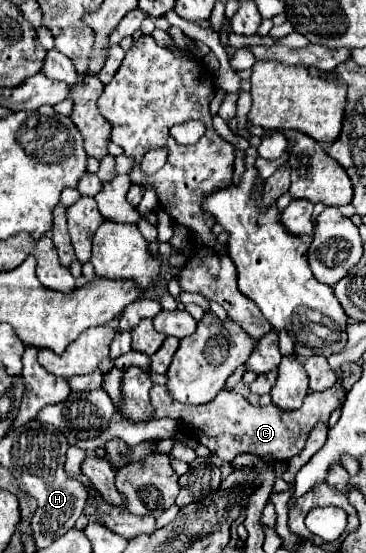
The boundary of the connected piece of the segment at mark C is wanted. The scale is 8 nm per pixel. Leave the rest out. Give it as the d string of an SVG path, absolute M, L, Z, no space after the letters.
M153 386L151 402L157 412L155 418L171 418L181 428L195 430L195 436L199 438L199 442L225 462L233 460L241 452L251 452L251 454L257 454L261 458L271 458L271 460L279 460L279 458L289 460L291 456L295 456L303 450L311 428L315 428L319 422L327 422L331 412L343 406L345 394L347 392L341 386L329 388L321 394L309 392L305 396L303 406L289 414L285 414L283 410L277 410L273 404L265 406L265 408L261 408L261 406L255 408L241 394L237 394L233 390L223 390L209 404L191 406L191 404L181 404L177 400L169 398L169 392L165 390L165 386Z

